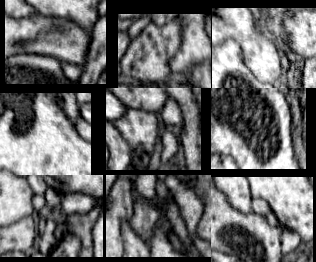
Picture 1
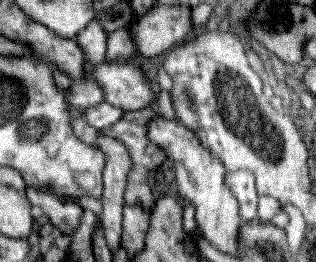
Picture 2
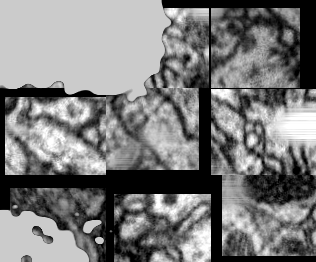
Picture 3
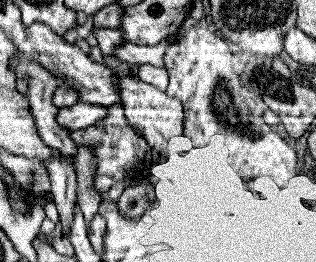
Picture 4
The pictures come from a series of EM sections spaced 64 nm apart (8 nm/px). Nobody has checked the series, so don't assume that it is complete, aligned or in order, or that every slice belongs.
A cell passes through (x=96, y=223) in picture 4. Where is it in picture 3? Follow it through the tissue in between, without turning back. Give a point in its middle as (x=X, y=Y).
(x=313, y=148)

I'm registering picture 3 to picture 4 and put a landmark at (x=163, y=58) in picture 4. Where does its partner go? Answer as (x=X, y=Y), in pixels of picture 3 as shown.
(x=171, y=244)

